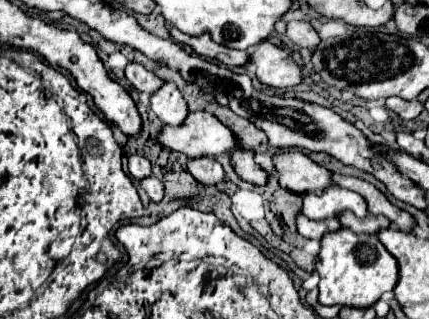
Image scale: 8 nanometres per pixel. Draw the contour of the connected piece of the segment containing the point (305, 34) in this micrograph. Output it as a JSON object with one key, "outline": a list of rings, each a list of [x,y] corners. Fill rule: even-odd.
{"outline":[[[289,22],[285,36],[301,48],[315,48],[319,44],[319,36],[309,22]]]}

